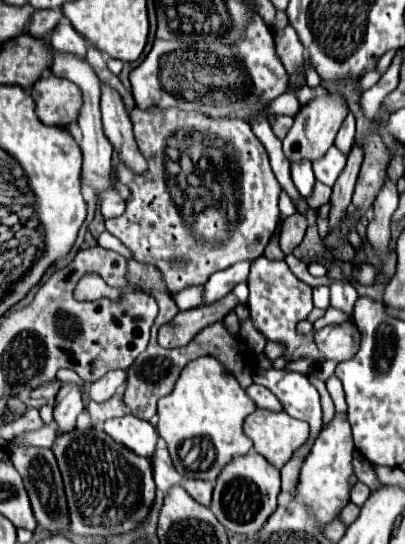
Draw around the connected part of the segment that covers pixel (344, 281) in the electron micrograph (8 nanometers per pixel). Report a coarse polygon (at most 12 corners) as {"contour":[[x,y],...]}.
{"contour":[[332,266],[328,276],[330,306],[350,316],[358,292],[338,266]]}

